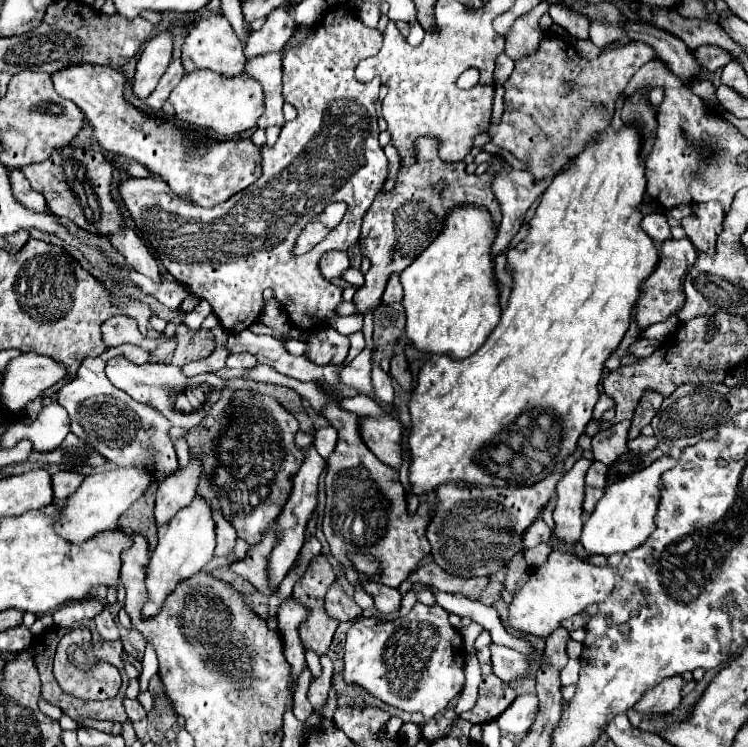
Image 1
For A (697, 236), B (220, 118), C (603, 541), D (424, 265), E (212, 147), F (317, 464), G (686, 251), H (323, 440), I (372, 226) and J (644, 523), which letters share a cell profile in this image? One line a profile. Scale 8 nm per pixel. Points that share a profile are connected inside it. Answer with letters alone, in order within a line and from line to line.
A
B
C J
D
E
F
G
H
I

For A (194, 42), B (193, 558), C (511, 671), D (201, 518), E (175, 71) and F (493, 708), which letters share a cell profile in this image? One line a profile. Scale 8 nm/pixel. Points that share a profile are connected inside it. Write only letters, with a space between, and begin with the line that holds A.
A
B D
C
E
F

